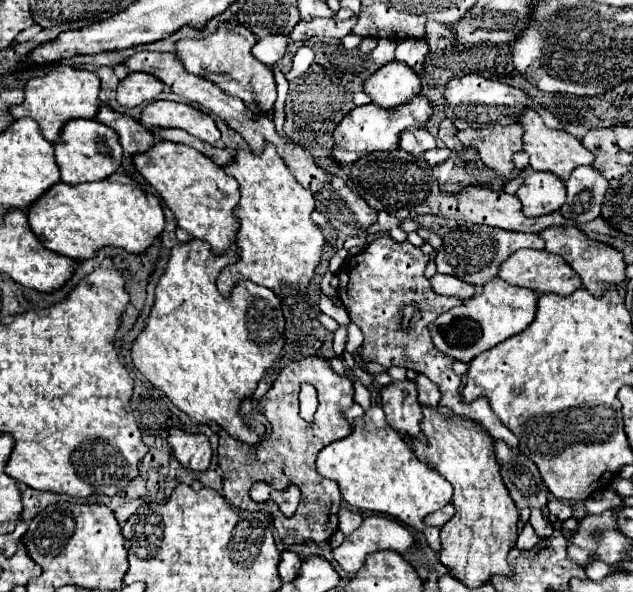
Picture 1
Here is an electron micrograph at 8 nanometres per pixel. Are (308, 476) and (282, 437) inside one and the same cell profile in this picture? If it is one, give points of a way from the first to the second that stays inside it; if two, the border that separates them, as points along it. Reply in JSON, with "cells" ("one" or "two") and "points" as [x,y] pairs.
{"cells":"one","points":[[301,475]]}

